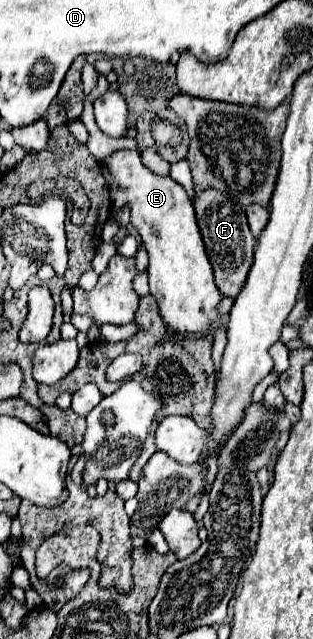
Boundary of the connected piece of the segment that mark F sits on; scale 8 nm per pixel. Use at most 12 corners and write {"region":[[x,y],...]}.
{"region":[[216,190],[194,200],[214,282],[236,298],[254,262],[244,208]]}

